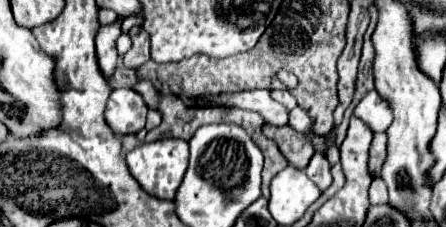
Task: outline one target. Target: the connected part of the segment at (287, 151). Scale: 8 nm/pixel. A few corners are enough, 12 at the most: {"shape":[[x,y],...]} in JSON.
{"shape":[[262,125],[278,143],[286,161],[304,169],[314,155],[306,135],[284,127]]}

